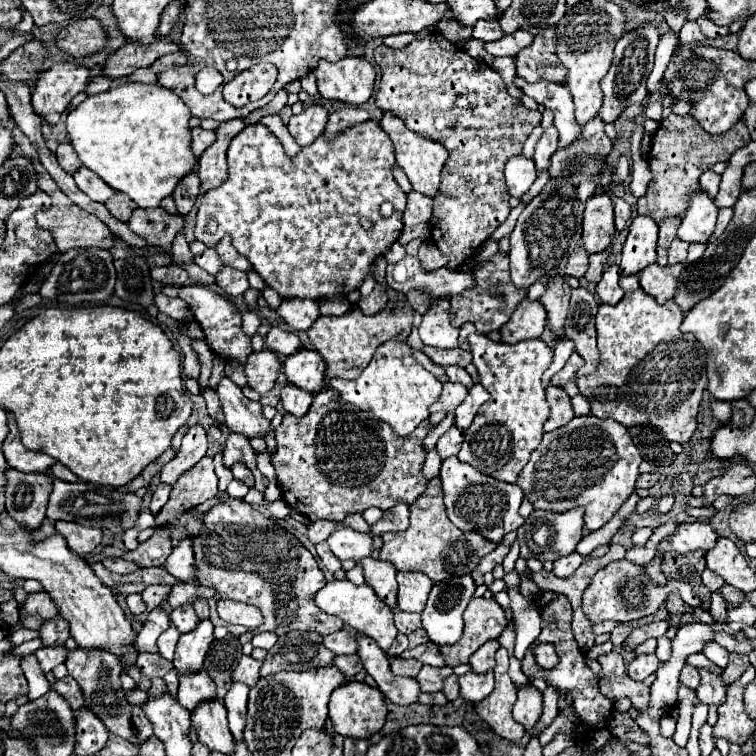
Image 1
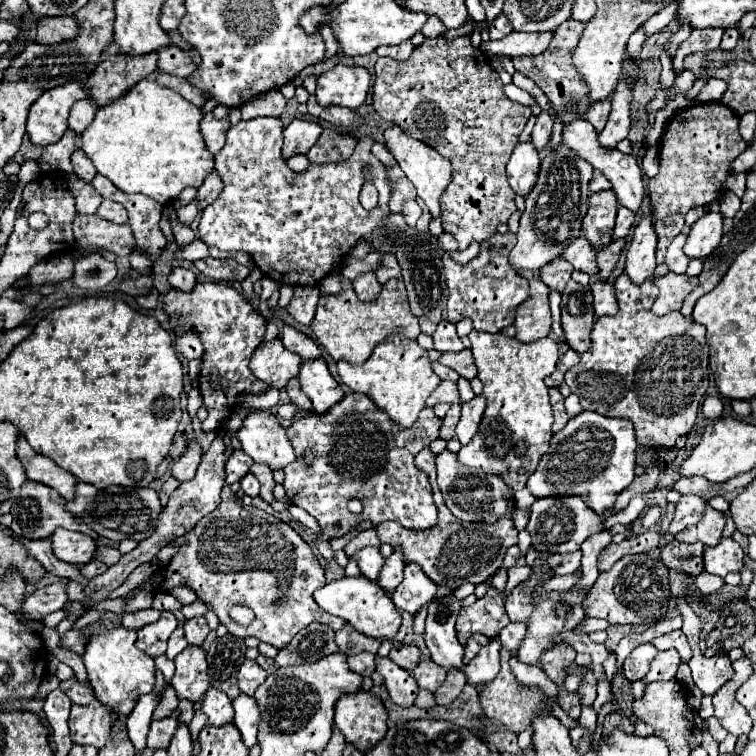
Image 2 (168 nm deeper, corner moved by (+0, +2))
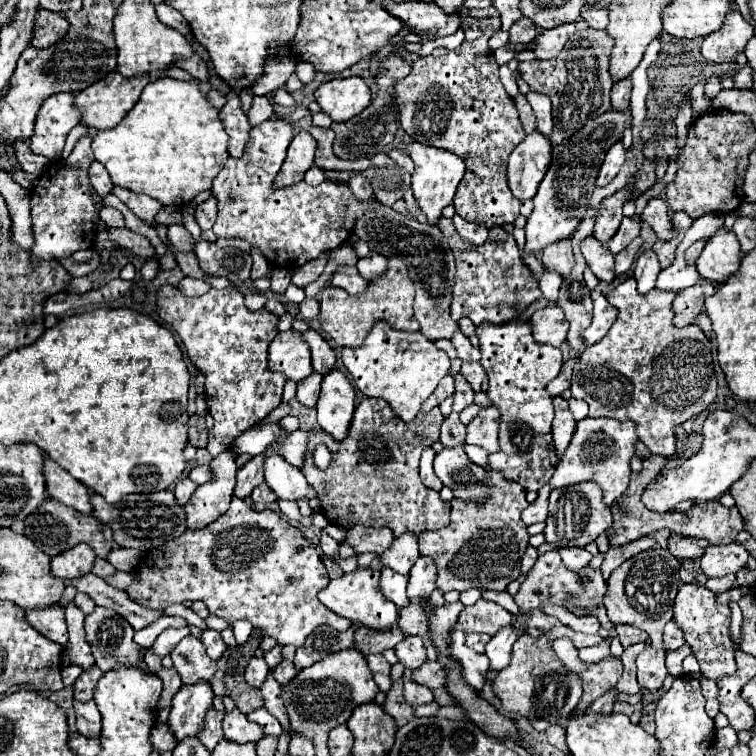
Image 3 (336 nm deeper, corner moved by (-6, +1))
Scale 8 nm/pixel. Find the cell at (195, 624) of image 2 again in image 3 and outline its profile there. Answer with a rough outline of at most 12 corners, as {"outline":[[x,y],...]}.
{"outline":[[214,629],[202,633],[208,655],[214,661],[224,655],[226,643]]}

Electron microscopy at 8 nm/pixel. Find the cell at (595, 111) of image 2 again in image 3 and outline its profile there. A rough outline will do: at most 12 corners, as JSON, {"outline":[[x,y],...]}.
{"outline":[[630,77],[614,83],[612,107],[626,111],[632,91]]}

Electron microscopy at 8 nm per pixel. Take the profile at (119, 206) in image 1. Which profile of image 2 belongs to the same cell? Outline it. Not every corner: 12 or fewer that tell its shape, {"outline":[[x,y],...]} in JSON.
{"outline":[[104,200],[96,214],[114,224],[126,224],[124,206]]}

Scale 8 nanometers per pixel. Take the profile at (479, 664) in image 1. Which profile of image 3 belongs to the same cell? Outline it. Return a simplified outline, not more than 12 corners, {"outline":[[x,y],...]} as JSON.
{"outline":[[468,633],[466,645],[476,653],[484,653],[490,637],[484,633]]}

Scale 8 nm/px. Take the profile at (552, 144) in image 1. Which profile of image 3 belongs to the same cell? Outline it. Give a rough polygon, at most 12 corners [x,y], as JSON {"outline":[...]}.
{"outline":[[526,95],[534,109],[538,131],[552,133],[552,107],[546,95]]}

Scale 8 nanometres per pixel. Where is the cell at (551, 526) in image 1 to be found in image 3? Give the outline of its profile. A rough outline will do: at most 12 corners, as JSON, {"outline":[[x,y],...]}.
{"outline":[[594,481],[554,489],[546,541],[586,547],[612,523]]}

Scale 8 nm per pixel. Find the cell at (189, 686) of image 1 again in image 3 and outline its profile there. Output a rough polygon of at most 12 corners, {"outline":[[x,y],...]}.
{"outline":[[238,709],[226,713],[226,739],[244,745],[264,737],[262,727],[250,723]]}

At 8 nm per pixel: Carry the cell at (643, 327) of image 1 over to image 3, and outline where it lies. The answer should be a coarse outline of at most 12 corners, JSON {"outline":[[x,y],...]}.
{"outline":[[676,293],[618,309],[570,385],[590,417],[636,423],[674,455],[674,425],[716,397],[712,343],[672,325]]}

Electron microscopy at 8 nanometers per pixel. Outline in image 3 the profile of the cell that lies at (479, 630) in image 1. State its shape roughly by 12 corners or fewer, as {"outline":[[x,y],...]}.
{"outline":[[478,599],[464,607],[464,633],[496,635],[512,615],[498,603]]}

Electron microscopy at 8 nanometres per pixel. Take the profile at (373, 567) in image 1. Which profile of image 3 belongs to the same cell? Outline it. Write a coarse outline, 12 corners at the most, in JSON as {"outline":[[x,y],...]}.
{"outline":[[404,533],[380,555],[380,563],[408,575],[418,553],[418,535]]}

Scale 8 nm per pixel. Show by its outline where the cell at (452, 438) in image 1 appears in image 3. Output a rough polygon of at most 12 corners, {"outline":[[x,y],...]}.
{"outline":[[464,445],[472,463],[488,467],[488,451]]}

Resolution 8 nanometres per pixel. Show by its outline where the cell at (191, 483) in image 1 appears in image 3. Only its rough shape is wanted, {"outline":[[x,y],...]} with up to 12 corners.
{"outline":[[234,453],[210,463],[212,479],[184,505],[188,529],[226,513],[236,487]]}

